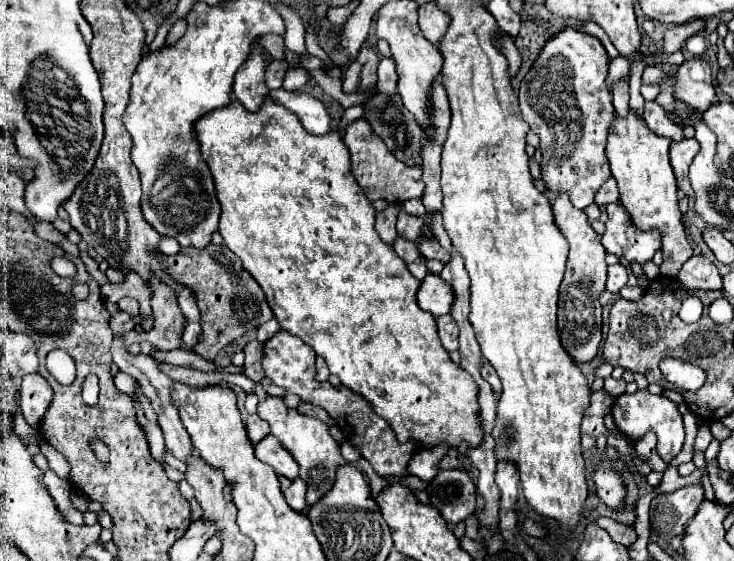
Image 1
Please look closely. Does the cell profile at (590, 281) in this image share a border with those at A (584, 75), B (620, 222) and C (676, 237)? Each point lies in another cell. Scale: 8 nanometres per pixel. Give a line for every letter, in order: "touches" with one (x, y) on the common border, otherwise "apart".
A: touches (568, 200)
B: touches (602, 244)
C: apart

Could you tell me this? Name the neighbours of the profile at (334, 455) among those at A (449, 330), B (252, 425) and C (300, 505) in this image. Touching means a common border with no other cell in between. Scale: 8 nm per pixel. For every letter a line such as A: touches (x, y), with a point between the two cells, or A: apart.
A: apart
B: touches (266, 422)
C: touches (306, 489)

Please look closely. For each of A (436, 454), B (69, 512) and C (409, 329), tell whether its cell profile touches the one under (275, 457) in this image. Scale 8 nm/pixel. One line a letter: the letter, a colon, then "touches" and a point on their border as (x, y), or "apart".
A: apart
B: apart
C: apart

